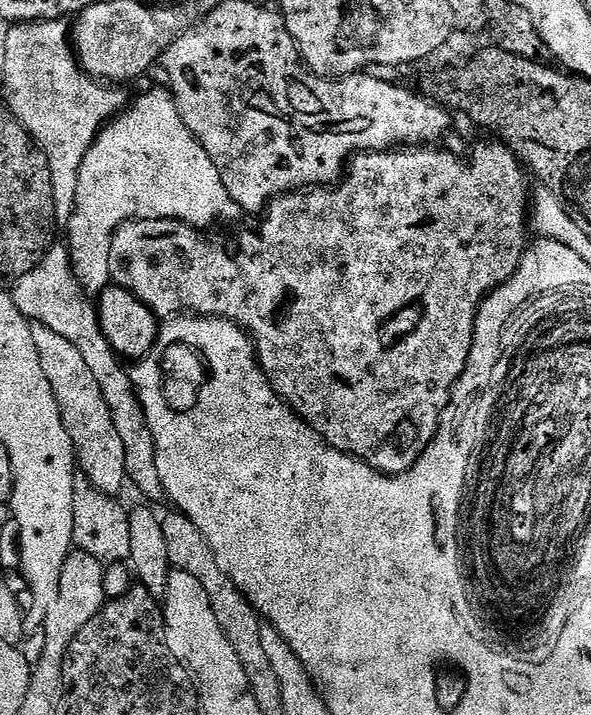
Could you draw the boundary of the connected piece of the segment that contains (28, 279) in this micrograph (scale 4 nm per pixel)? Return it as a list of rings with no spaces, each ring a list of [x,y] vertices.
[[[53,243],[42,262],[38,262],[38,266],[30,270],[30,274],[15,281],[13,288],[16,289],[11,289],[12,301],[25,318],[37,324],[45,324],[47,328],[54,330],[54,334],[62,334],[66,342],[74,342],[74,346],[78,346],[78,354],[86,358],[86,366],[90,366],[90,374],[94,374],[110,406],[114,426],[118,426],[118,434],[122,437],[122,446],[126,446],[128,480],[136,483],[137,490],[152,500],[163,497],[165,493],[162,478],[158,476],[156,443],[148,428],[144,407],[140,404],[135,385],[132,384],[129,369],[104,336],[97,305],[88,301],[91,300],[89,293],[78,282],[76,271],[72,268],[71,251],[63,243]]]

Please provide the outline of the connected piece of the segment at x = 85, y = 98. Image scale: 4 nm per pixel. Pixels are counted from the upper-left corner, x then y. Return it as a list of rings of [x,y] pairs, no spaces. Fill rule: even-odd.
[[[63,19],[34,20],[30,24],[12,24],[6,38],[6,62],[2,66],[4,72],[4,96],[6,107],[17,120],[23,124],[33,140],[36,141],[50,166],[50,182],[54,190],[54,206],[56,207],[57,225],[66,226],[72,217],[78,194],[78,174],[90,146],[96,135],[109,120],[120,115],[126,107],[123,87],[101,82],[89,76],[80,67],[80,61],[70,39],[70,28]]]

